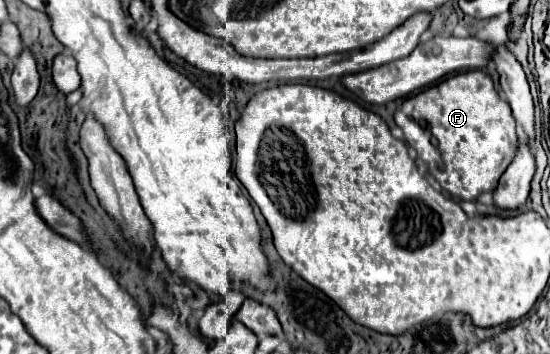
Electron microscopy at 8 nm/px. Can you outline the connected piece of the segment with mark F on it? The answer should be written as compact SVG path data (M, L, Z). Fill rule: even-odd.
M484 71L452 75L408 97L396 109L394 121L442 189L462 201L474 201L480 193L492 191L518 149L510 105L500 99Z

